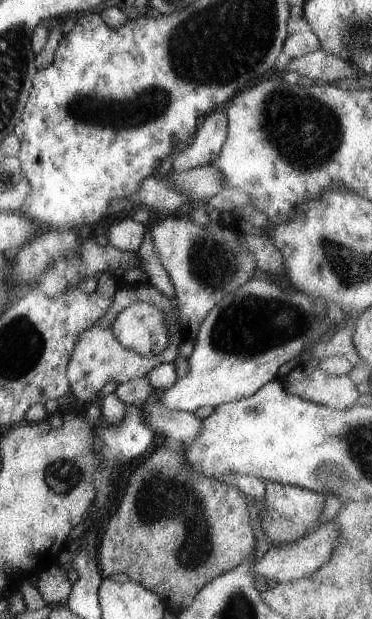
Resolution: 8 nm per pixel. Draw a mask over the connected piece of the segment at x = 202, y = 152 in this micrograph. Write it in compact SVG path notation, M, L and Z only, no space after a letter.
M222 108L210 112L184 149L175 156L172 171L188 171L205 166L218 155L225 144L228 118Z

